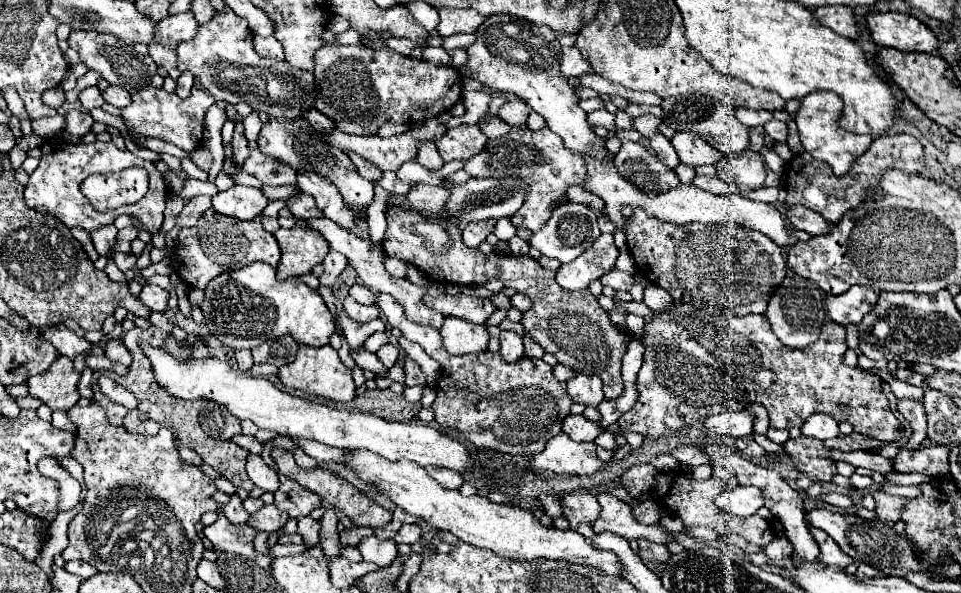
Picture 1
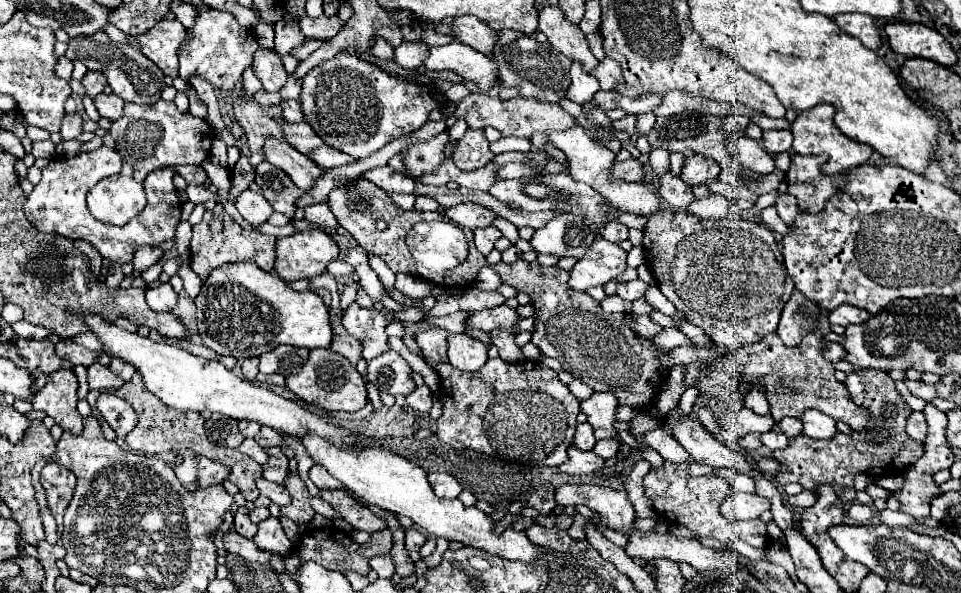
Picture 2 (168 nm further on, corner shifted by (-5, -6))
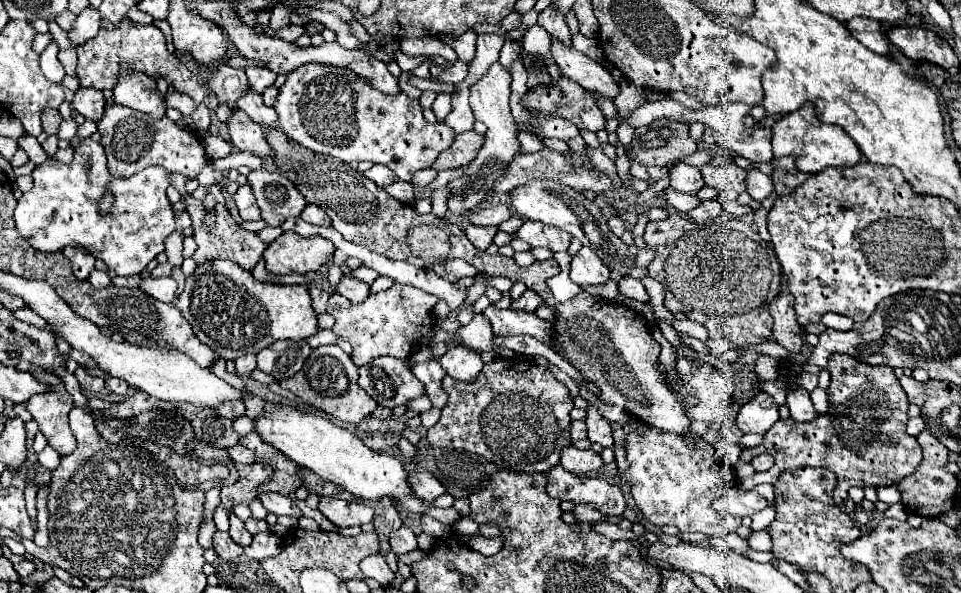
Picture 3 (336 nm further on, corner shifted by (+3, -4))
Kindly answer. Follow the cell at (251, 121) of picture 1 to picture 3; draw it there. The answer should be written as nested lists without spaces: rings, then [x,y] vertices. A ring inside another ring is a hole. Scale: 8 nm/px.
[[[212,134],[200,136],[200,142],[202,142],[208,158],[226,158],[230,154],[230,148],[232,148],[224,138],[212,136]]]

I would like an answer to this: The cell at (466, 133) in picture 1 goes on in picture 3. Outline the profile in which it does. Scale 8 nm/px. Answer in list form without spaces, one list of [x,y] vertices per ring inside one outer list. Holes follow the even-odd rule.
[[[474,130],[470,132],[462,132],[456,136],[454,146],[450,146],[450,150],[444,150],[438,160],[434,162],[434,170],[442,172],[442,170],[454,170],[460,166],[466,166],[470,160],[476,158],[478,150],[484,144],[484,136],[476,134]]]

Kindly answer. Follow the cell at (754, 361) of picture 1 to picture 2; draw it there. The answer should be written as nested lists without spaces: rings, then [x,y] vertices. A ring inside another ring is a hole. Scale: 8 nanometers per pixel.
[[[776,332],[764,336],[760,342],[742,346],[738,350],[708,348],[710,352],[716,352],[718,356],[714,360],[696,360],[686,364],[684,372],[684,388],[696,386],[698,394],[697,404],[708,407],[708,396],[712,398],[732,398],[732,394],[748,394],[754,386],[762,386],[766,400],[770,404],[770,412],[774,416],[776,428],[778,422],[784,416],[800,418],[806,410],[816,408],[820,412],[826,412],[834,420],[844,420],[854,432],[862,432],[868,426],[870,410],[864,406],[854,404],[850,392],[842,382],[834,378],[834,362],[824,358],[826,340],[822,334],[810,334],[803,338],[800,346],[786,348]],[[708,370],[706,374],[702,374]]]

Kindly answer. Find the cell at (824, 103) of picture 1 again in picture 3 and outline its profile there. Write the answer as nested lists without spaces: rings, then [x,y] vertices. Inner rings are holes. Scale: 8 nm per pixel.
[[[806,102],[802,108],[784,114],[774,126],[772,126],[772,152],[774,156],[794,156],[796,168],[806,174],[818,174],[820,170],[832,166],[832,168],[844,168],[854,166],[862,154],[858,146],[844,134],[840,126],[830,126],[818,120],[814,114],[814,106]]]

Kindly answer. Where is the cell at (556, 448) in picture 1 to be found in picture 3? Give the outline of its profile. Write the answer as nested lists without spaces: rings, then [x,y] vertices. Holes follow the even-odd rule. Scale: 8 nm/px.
[[[566,446],[566,450],[562,450],[560,462],[562,462],[564,470],[568,470],[572,474],[586,474],[586,472],[598,470],[602,466],[600,454],[596,454],[594,450],[578,450],[574,446]]]

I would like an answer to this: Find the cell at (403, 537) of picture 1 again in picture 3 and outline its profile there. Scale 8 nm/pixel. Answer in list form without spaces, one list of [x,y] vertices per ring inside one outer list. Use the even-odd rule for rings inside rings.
[[[406,526],[394,530],[394,532],[390,534],[390,548],[392,548],[394,554],[404,554],[404,552],[416,550],[416,548],[418,548],[418,544],[416,544],[416,534],[414,534],[410,528],[406,528]]]

